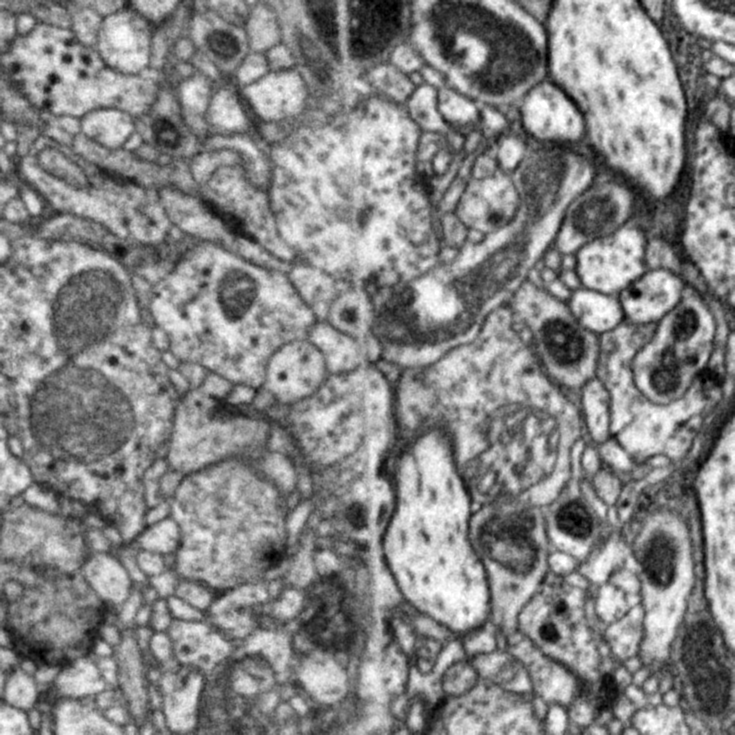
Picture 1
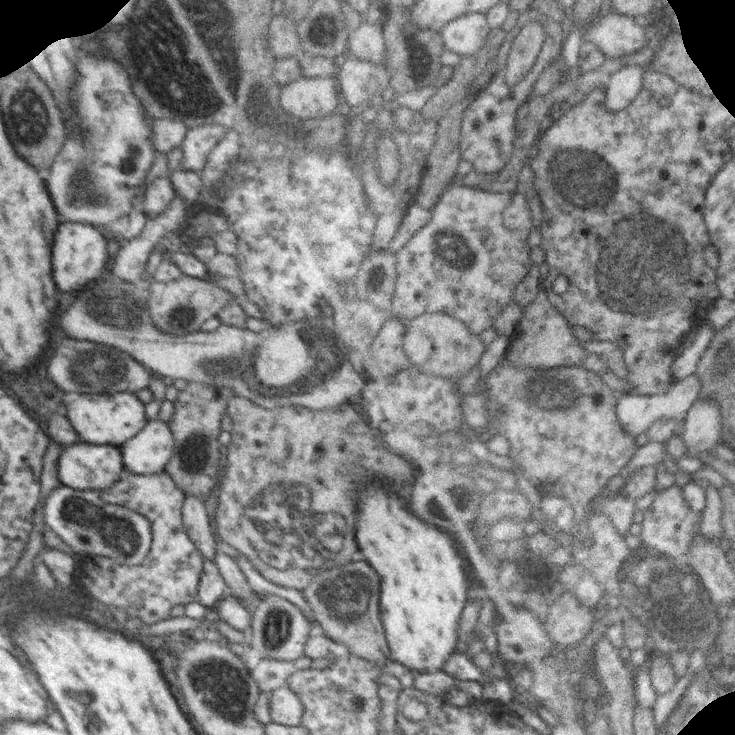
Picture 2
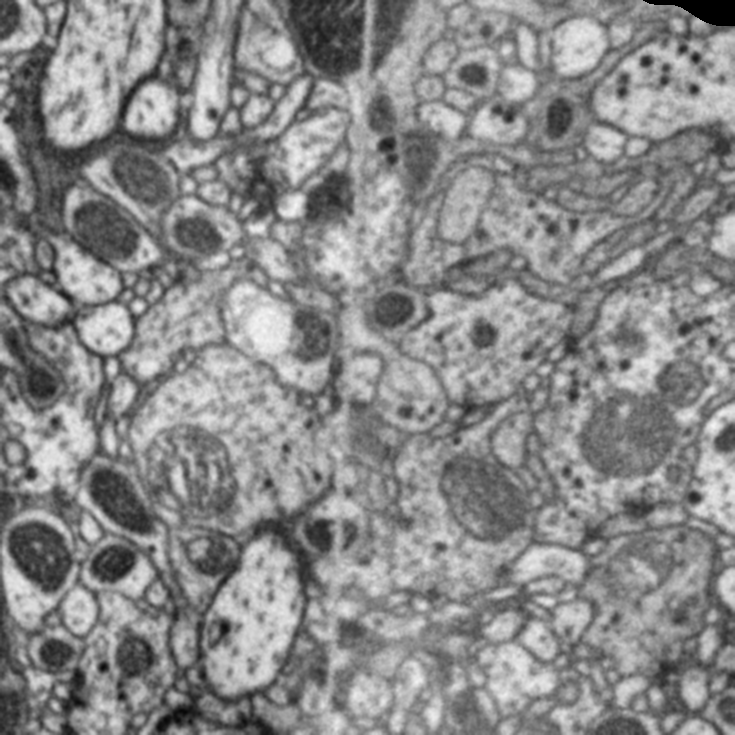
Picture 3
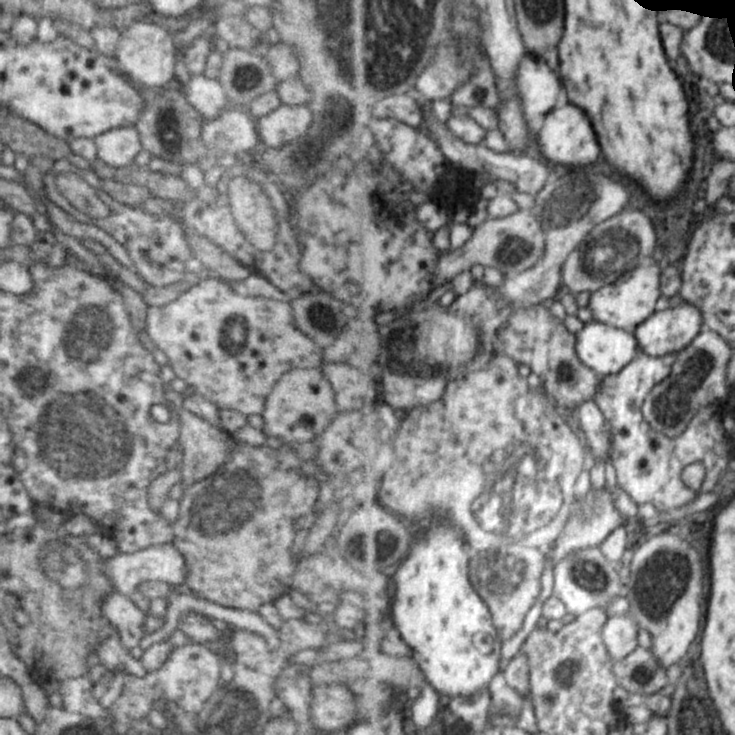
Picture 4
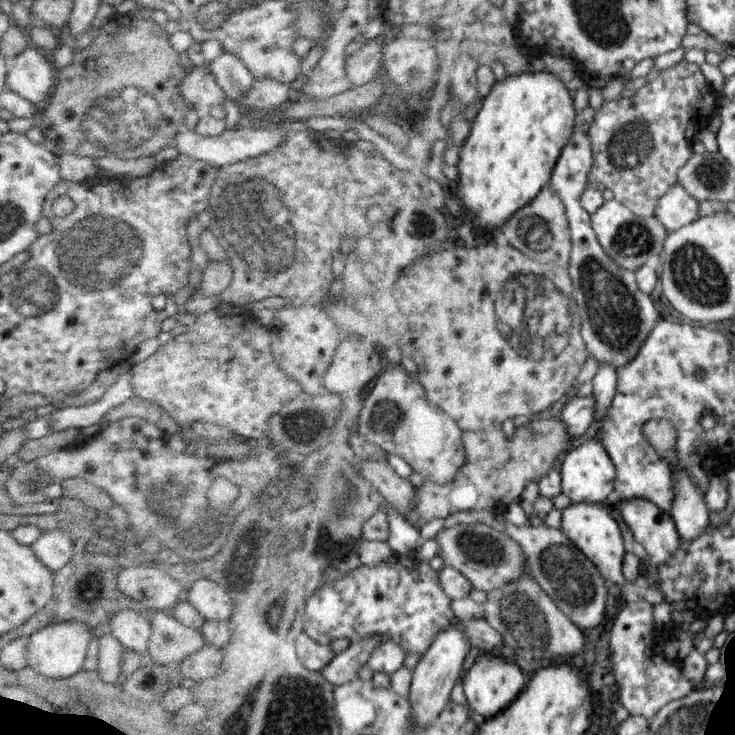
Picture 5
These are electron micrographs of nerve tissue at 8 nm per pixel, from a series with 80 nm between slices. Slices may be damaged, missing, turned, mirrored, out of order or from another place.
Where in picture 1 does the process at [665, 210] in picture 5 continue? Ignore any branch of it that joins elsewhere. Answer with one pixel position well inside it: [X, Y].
[611, 604]

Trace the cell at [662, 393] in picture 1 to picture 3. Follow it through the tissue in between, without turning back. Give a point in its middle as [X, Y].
[2, 332]

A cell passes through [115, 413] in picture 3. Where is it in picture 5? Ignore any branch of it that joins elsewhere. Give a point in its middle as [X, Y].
[578, 414]

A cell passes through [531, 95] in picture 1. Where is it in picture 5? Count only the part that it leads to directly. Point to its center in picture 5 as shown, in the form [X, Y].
[491, 682]

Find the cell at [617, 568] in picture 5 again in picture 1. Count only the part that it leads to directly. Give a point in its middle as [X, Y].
[608, 266]

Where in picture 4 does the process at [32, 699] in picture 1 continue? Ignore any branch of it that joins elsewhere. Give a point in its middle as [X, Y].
[6, 704]

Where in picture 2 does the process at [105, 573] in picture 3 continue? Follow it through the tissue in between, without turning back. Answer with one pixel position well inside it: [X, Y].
[281, 631]

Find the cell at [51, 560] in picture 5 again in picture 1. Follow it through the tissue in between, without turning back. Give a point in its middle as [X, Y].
[108, 128]

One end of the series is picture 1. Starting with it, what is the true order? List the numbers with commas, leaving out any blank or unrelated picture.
1, 2, 4, 3, 5

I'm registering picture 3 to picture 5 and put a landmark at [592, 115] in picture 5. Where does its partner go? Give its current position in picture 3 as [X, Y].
[177, 680]

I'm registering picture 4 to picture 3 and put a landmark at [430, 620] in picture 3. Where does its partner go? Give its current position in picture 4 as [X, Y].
[274, 627]

